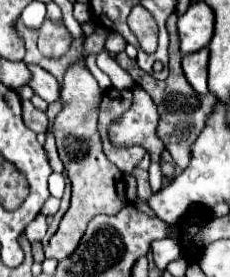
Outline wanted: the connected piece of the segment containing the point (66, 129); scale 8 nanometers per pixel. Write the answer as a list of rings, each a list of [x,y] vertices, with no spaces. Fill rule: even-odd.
[[[96,26],[94,34],[84,38],[82,60],[70,64],[64,74],[62,92],[60,92],[62,110],[58,112],[58,116],[54,120],[54,136],[56,136],[58,156],[64,162],[64,168],[72,180],[72,204],[70,204],[68,212],[64,214],[58,232],[50,238],[50,258],[64,260],[64,258],[68,258],[68,254],[74,254],[82,234],[86,232],[88,222],[94,216],[98,216],[98,214],[114,216],[114,214],[118,214],[118,210],[122,210],[122,206],[128,204],[128,200],[124,196],[124,176],[120,174],[120,170],[116,170],[116,166],[102,152],[102,142],[100,142],[100,134],[96,128],[102,90],[86,66],[86,58],[90,54],[96,56],[98,52],[104,50],[108,32],[110,30],[104,26]]]

